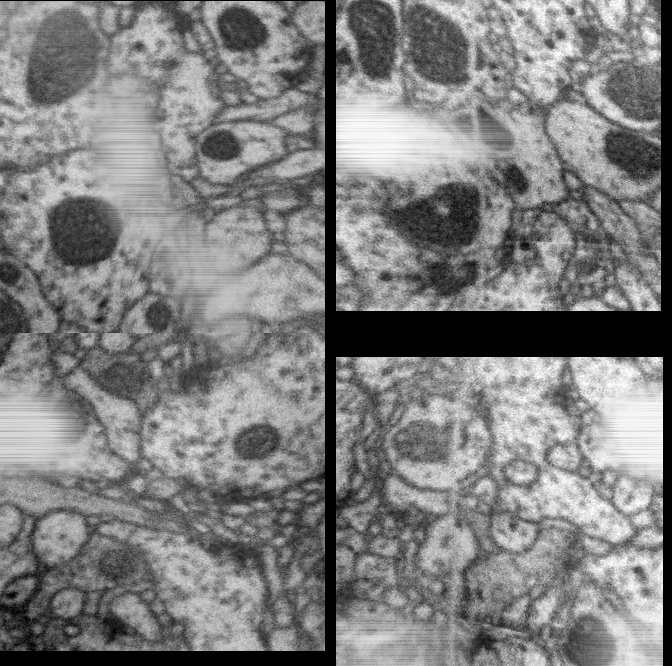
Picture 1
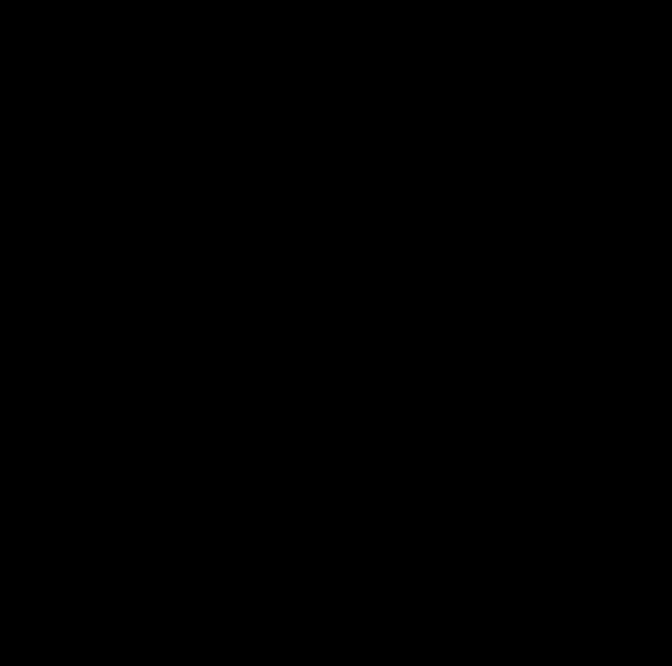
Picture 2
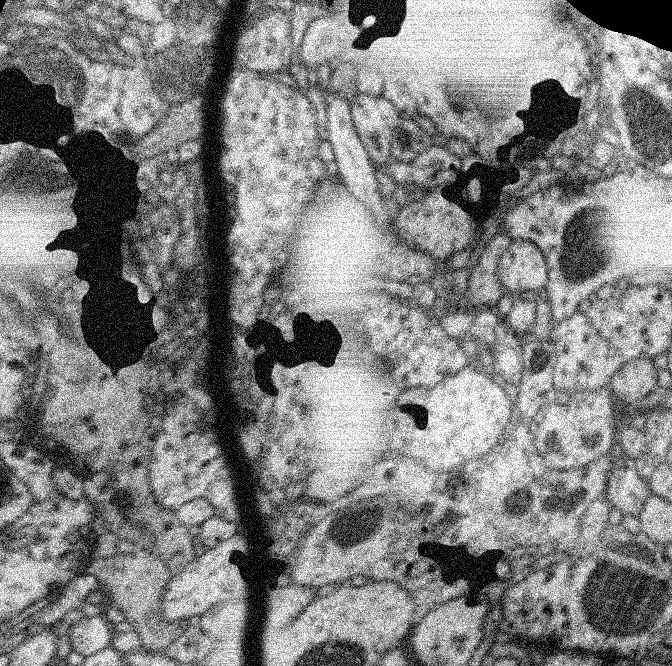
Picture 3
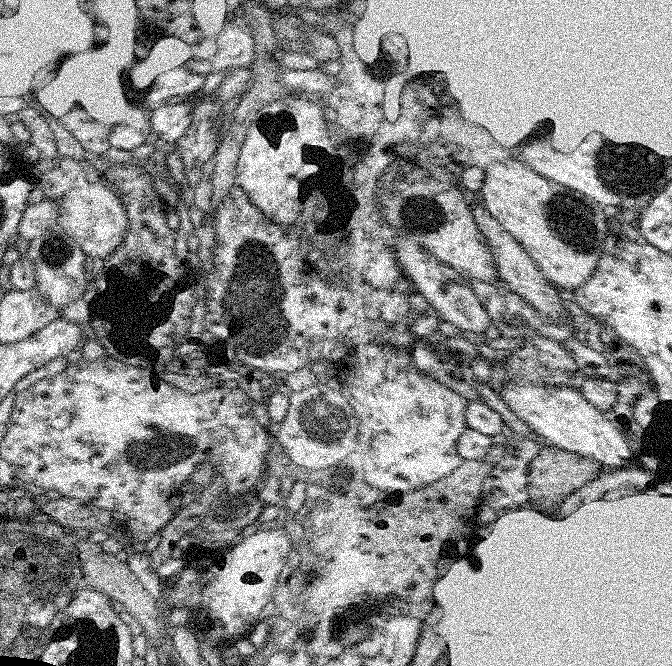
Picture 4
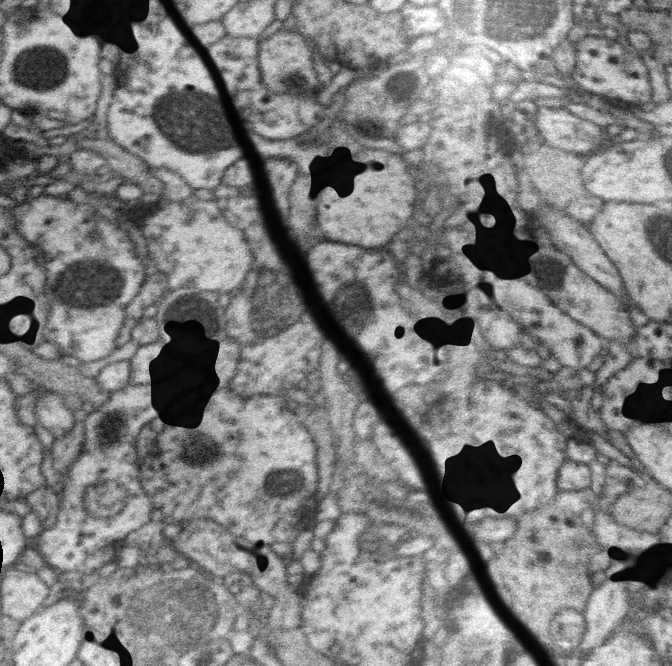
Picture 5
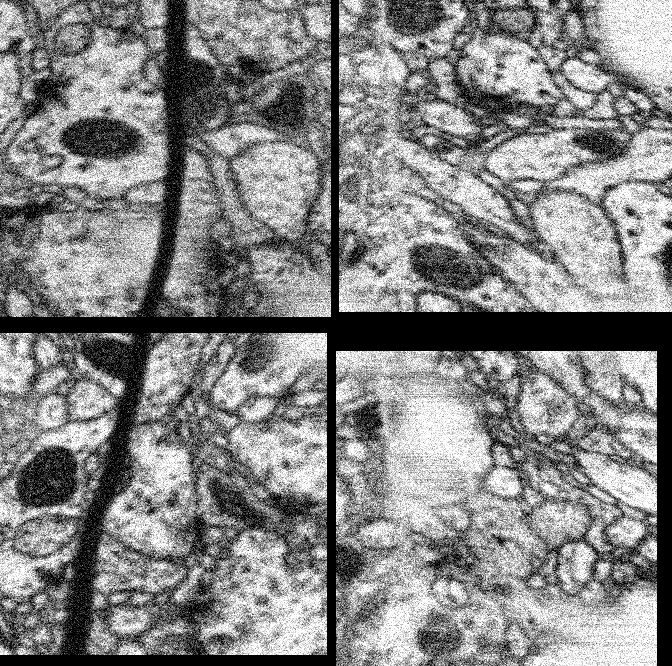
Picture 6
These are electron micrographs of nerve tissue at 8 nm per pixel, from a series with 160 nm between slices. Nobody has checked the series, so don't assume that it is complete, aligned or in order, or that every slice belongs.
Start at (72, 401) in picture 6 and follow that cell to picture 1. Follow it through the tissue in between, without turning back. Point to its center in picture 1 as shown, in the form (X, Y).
(150, 323)

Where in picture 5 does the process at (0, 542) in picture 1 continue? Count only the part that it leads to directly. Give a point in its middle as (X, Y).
(22, 594)

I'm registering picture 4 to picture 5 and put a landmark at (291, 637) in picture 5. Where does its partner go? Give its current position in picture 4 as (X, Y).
(134, 598)

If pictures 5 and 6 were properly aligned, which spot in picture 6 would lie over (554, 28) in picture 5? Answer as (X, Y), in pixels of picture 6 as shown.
(454, 35)

